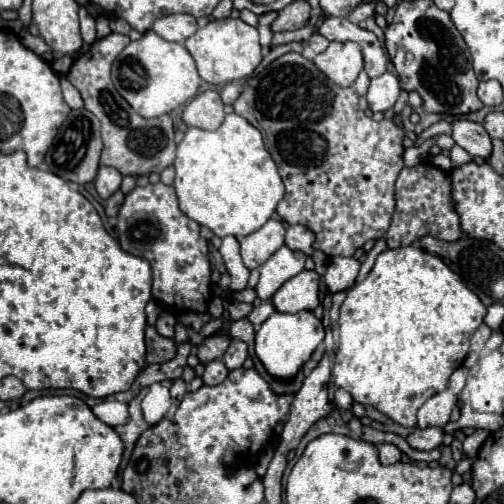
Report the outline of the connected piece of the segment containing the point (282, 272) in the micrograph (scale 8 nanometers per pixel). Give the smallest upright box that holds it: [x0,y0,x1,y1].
[255,246,305,300]

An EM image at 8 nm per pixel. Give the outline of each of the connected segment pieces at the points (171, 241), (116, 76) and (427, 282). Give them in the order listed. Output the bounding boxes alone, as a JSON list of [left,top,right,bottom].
[[117,182,212,312],[111,30,201,118],[333,246,487,428]]

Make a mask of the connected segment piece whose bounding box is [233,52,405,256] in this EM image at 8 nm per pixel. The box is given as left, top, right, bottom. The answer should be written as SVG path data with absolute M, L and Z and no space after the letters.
M289 52L289 54L283 54L281 58L277 58L275 62L271 62L267 68L263 68L261 72L253 74L247 82L245 82L245 88L241 92L241 96L237 98L237 102L233 104L235 106L235 112L239 116L243 116L245 120L249 120L253 126L255 126L255 118L257 118L257 126L259 130L263 132L265 136L265 146L269 150L269 154L273 156L277 168L279 168L279 174L285 182L285 196L283 200L279 202L277 206L277 214L281 216L283 222L287 224L303 224L307 226L309 230L315 232L315 244L313 248L317 250L323 250L327 256L353 256L357 248L361 248L367 240L379 240L381 236L385 236L389 224L391 224L391 216L393 216L393 210L395 210L395 180L403 168L403 128L397 126L397 122L393 120L381 120L381 122L375 122L373 118L369 118L361 108L359 108L359 96L355 92L355 88L341 88L337 84L333 84L313 62L305 60L301 54L297 52Z

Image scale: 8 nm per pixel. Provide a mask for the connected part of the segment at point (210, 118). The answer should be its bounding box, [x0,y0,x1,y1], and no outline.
[183,90,223,130]

